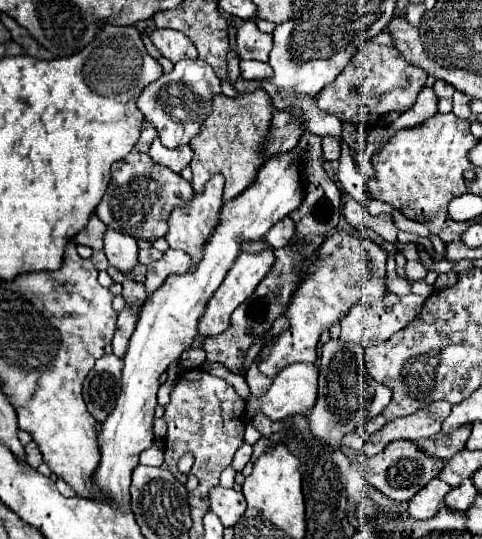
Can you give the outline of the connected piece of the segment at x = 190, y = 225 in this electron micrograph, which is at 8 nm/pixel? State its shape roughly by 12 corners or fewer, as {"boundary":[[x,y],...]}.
{"boundary":[[215,174],[167,220],[167,242],[199,260],[223,204]]}

